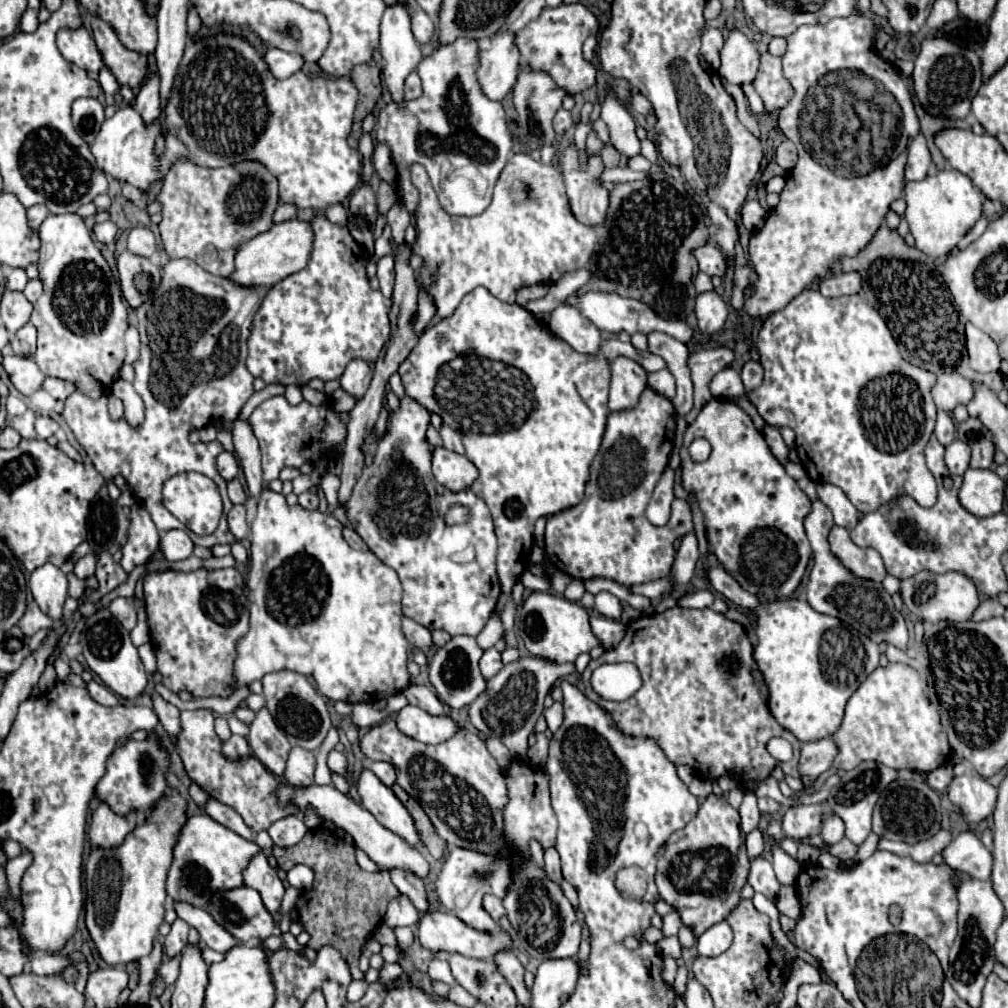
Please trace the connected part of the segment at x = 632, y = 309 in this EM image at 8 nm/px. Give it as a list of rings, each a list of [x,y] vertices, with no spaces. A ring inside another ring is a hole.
[[[589,291],[583,297],[575,297],[571,295],[565,303],[569,305],[577,305],[581,309],[581,313],[585,317],[589,317],[601,331],[609,331],[609,333],[619,333],[619,331],[627,331],[627,333],[651,333],[651,331],[661,331],[671,335],[673,339],[681,341],[681,343],[689,343],[693,339],[693,329],[687,325],[687,321],[681,319],[659,319],[659,315],[655,315],[655,311],[651,311],[651,307],[647,307],[645,303],[639,303],[635,299],[625,299],[619,297],[615,293],[601,293],[601,291]]]

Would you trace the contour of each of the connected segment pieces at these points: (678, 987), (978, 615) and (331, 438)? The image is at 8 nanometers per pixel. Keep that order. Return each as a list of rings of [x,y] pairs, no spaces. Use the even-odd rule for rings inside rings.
[[[679,967],[679,969],[677,969],[675,983],[673,983],[673,989],[675,989],[675,995],[677,995],[677,997],[683,997],[685,985],[687,985],[687,969],[685,969],[685,967]]]
[[[983,599],[981,605],[975,609],[971,621],[983,621],[983,619],[991,619],[997,615],[1003,615],[1005,607],[997,601],[997,599]]]
[[[271,397],[261,405],[257,405],[249,417],[249,425],[259,441],[259,449],[263,455],[265,485],[277,479],[283,467],[301,467],[303,463],[315,463],[319,451],[329,453],[337,443],[343,443],[347,435],[347,421],[349,421],[347,413],[329,411],[329,405],[315,407],[307,401],[299,405],[289,405],[285,397]]]

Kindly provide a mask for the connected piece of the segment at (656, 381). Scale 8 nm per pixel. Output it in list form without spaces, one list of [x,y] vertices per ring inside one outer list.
[[[667,369],[649,373],[649,375],[647,375],[647,381],[649,381],[649,385],[651,385],[657,393],[665,395],[667,399],[673,399],[673,397],[675,397],[675,379],[673,379],[673,375],[671,375]]]

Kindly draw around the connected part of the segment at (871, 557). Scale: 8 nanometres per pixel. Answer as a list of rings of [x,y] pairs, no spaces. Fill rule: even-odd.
[[[833,527],[831,535],[829,535],[829,547],[831,553],[843,563],[843,567],[847,567],[853,575],[859,575],[859,579],[871,579],[881,583],[887,575],[881,555],[875,549],[863,549],[857,547],[851,537],[849,531],[843,527]]]

